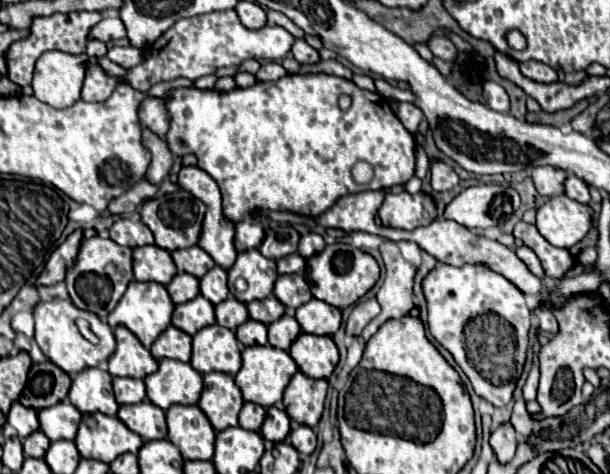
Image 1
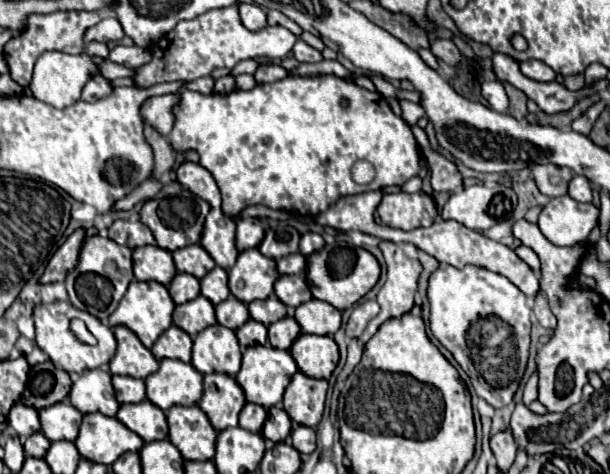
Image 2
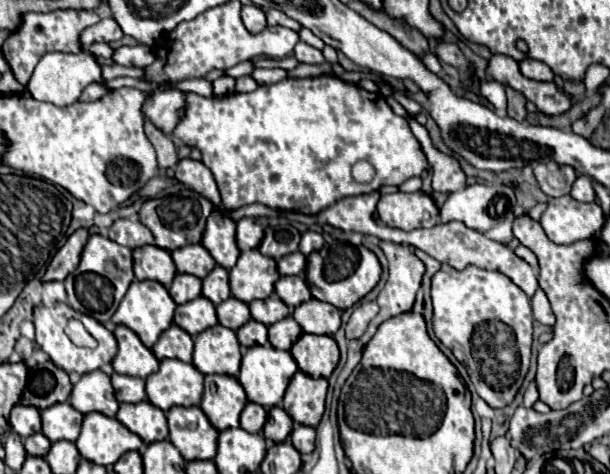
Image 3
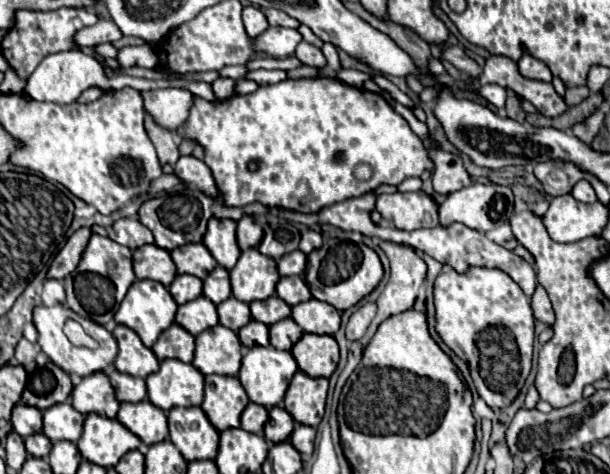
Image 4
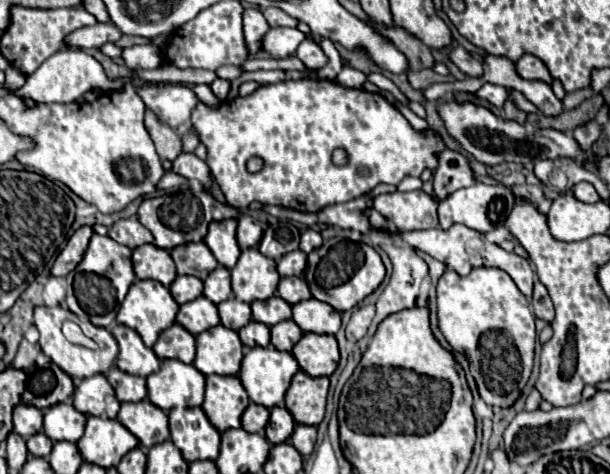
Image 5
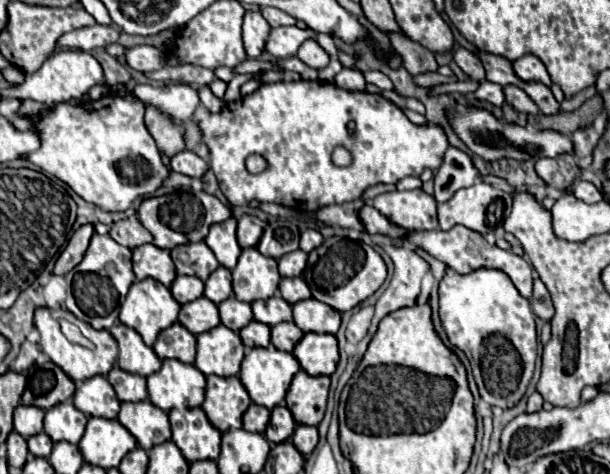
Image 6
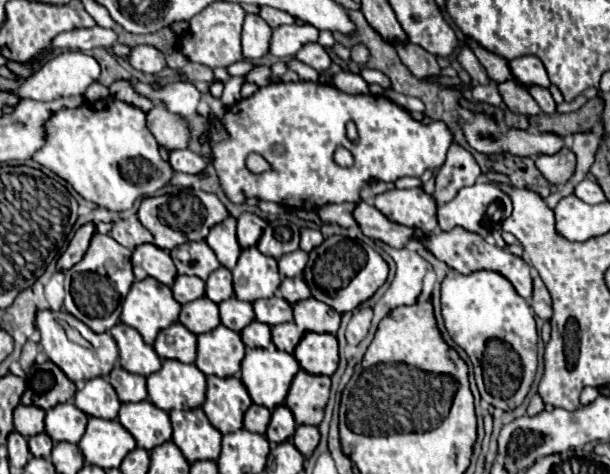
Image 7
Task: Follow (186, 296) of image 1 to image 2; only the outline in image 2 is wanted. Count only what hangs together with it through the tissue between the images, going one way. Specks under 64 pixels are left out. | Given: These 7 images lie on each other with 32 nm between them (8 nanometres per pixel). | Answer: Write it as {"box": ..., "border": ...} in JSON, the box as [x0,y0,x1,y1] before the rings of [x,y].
{"box":[168,274,200,304],"border":[[[176,274],[168,286],[168,292],[176,304],[184,304],[200,296],[200,280],[188,274]]]}

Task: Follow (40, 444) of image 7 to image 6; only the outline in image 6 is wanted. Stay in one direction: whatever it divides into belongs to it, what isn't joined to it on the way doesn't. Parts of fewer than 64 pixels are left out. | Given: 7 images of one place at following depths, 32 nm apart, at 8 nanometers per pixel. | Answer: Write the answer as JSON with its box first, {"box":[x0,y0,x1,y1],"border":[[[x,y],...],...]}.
{"box":[28,432,54,458],"border":[[[40,432],[40,434],[28,438],[28,450],[30,450],[34,456],[48,458],[50,452],[52,452],[52,446],[54,446],[54,442],[52,442],[50,436],[44,434],[44,432]]]}

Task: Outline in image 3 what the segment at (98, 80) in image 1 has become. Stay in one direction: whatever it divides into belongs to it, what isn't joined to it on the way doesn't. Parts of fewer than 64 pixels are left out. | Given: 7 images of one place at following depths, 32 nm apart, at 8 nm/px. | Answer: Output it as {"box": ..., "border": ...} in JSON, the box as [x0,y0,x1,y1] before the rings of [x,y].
{"box":[80,84,108,102],"border":[[[90,84],[90,86],[82,92],[80,102],[94,102],[94,100],[102,98],[106,92],[108,92],[108,88],[106,88],[106,86],[102,86],[102,84]]]}

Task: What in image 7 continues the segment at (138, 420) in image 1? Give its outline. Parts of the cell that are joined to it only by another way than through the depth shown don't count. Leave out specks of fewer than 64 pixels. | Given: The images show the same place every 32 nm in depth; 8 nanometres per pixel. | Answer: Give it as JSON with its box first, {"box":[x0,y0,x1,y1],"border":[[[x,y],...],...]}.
{"box":[118,400,172,450],"border":[[[150,400],[136,404],[122,404],[118,422],[134,436],[138,448],[152,450],[172,438],[172,424],[168,412],[156,408]]]}

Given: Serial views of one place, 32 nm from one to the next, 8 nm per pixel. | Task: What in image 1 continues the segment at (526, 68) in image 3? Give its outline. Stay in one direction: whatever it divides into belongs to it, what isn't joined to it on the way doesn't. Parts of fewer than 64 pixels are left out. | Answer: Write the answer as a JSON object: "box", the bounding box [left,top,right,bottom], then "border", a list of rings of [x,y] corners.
{"box":[520,60,558,82],"border":[[[528,60],[528,62],[520,62],[520,72],[534,80],[534,82],[556,82],[558,74],[556,70],[552,70],[548,64],[542,64],[538,60]]]}

